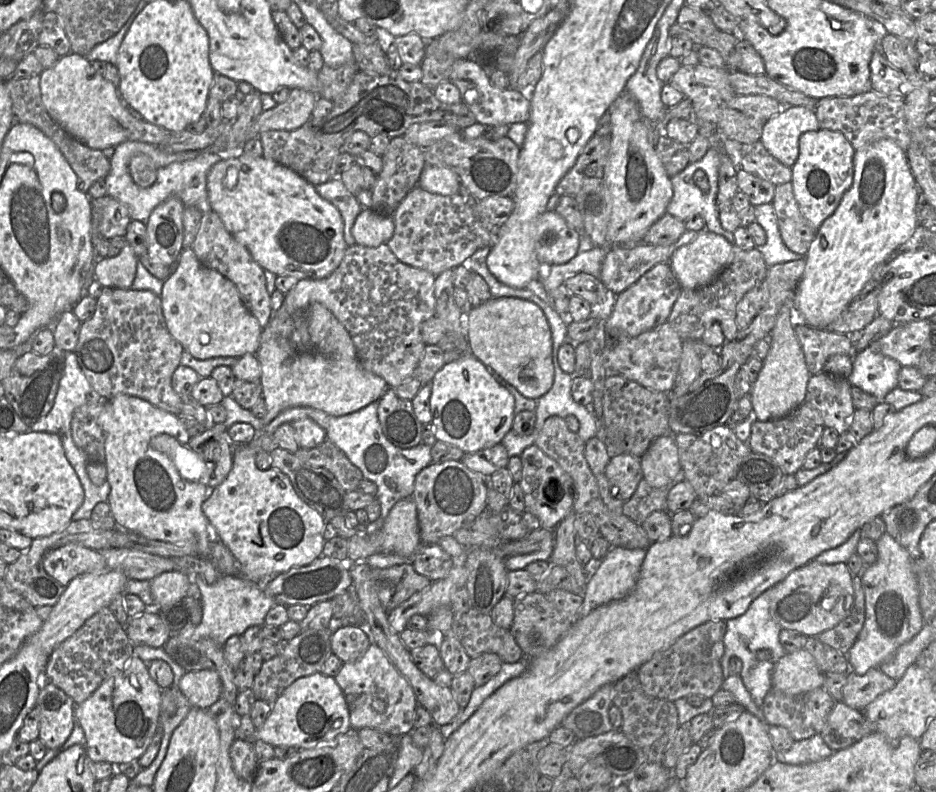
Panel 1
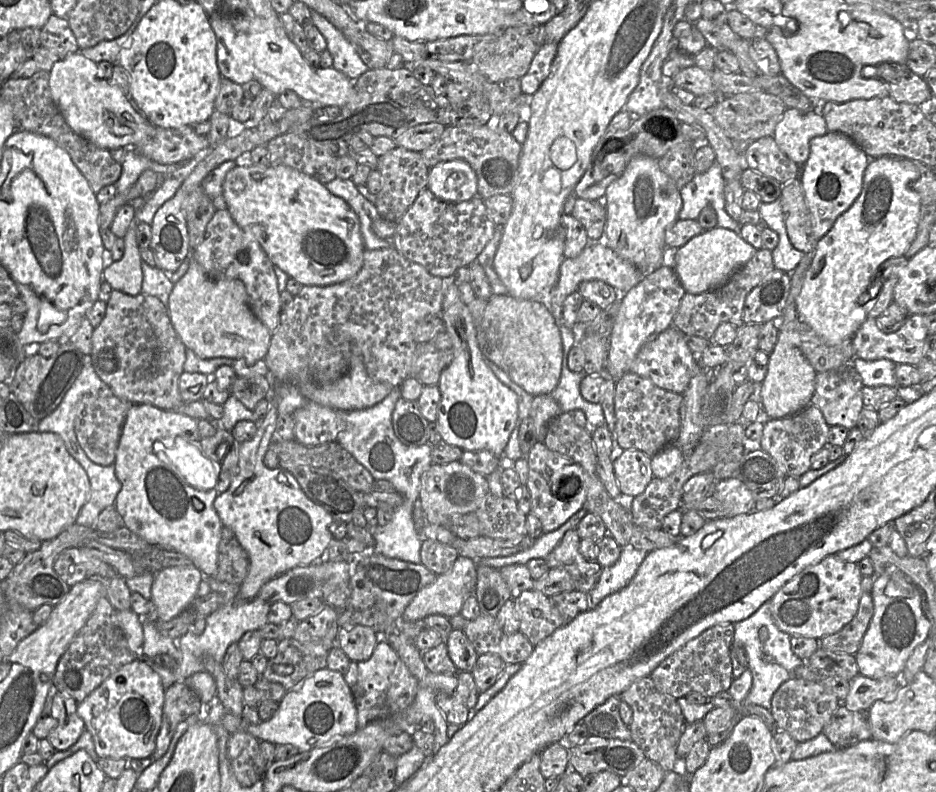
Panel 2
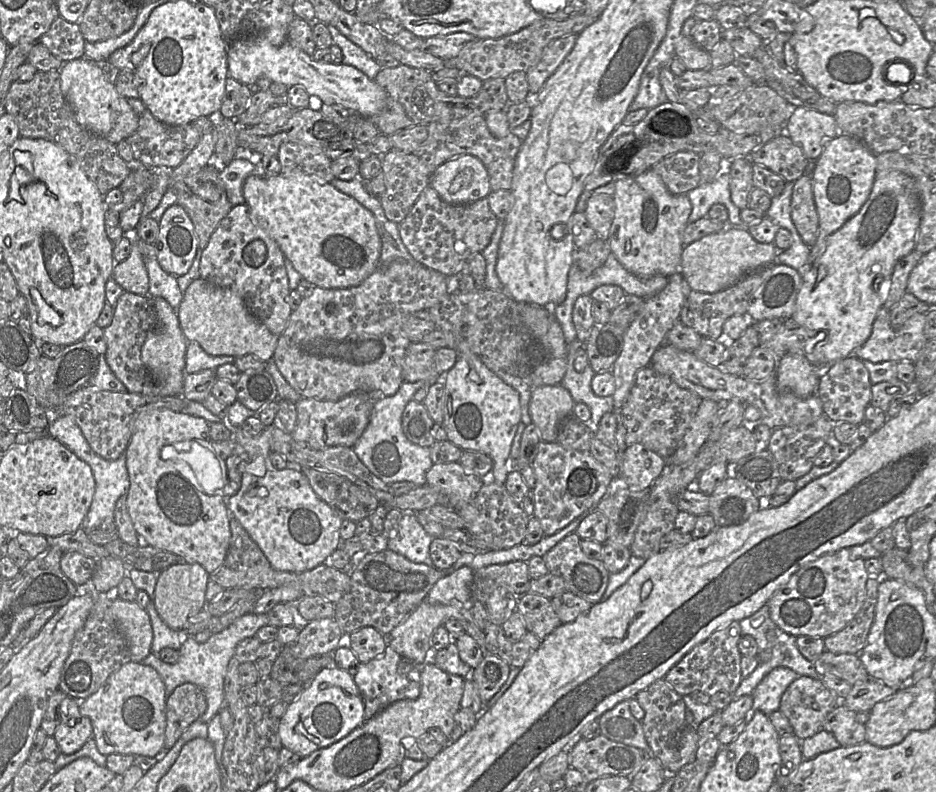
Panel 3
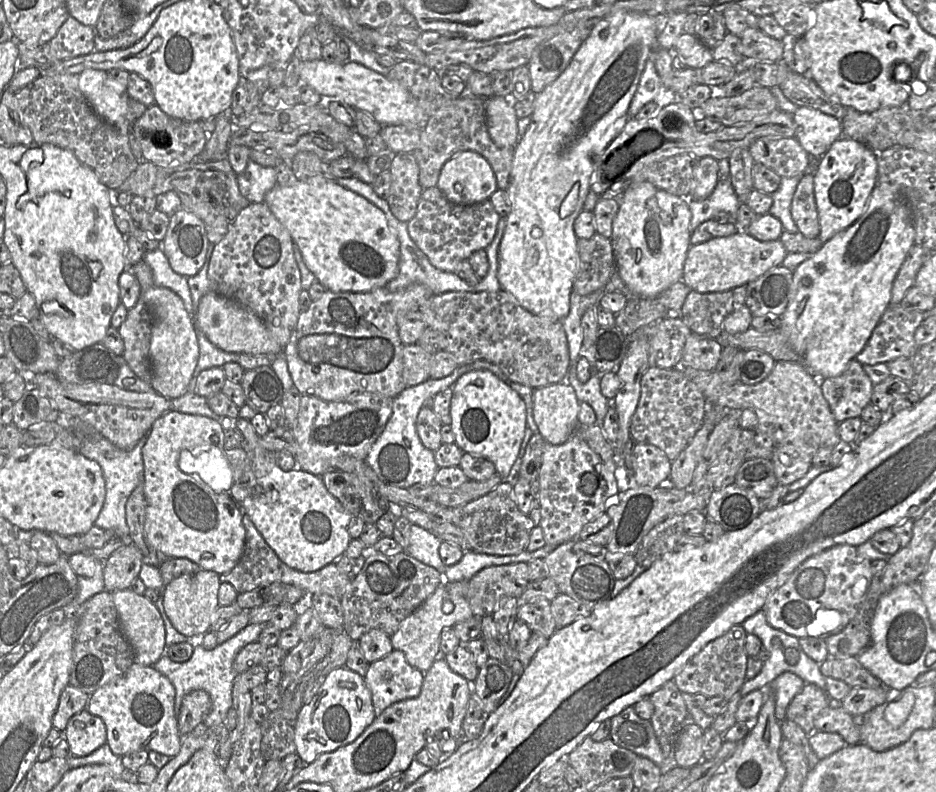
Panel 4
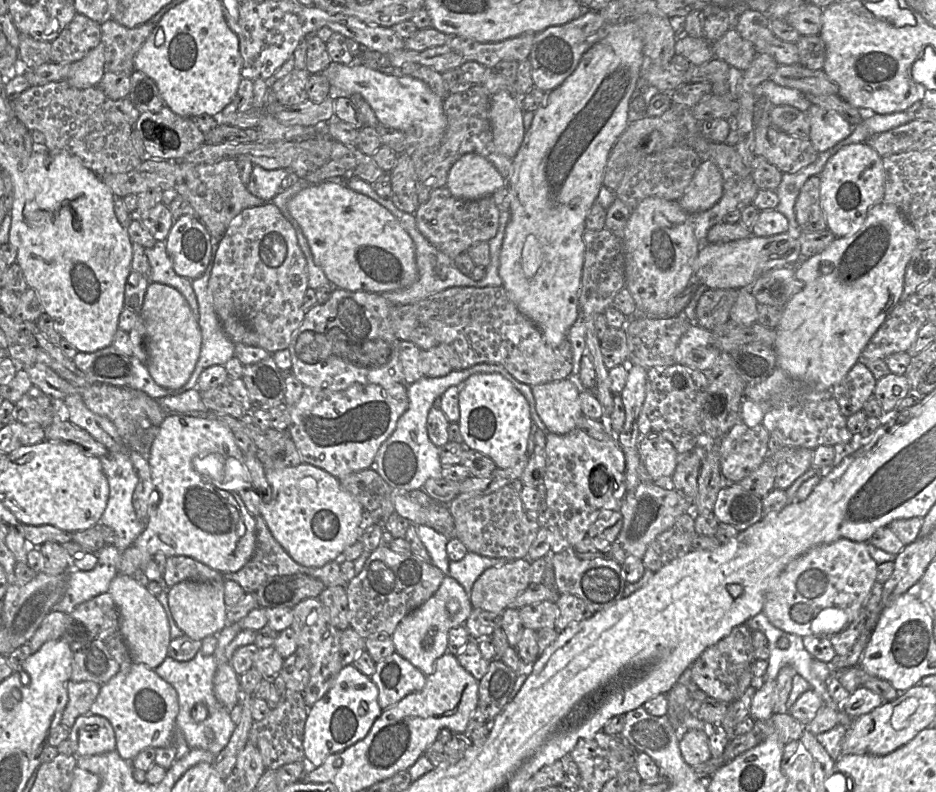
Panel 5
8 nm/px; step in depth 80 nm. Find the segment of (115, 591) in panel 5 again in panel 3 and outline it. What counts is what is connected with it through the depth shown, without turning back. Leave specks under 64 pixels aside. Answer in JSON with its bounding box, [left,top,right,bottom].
[112,597,153,662]

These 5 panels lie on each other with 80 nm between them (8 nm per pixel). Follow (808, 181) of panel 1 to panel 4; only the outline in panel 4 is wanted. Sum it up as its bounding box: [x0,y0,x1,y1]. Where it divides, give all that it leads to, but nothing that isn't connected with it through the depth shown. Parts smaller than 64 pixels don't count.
[813,135,878,243]

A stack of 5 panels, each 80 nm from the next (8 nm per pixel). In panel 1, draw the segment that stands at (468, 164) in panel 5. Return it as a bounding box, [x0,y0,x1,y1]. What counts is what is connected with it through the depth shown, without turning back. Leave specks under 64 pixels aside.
[418,164,462,196]

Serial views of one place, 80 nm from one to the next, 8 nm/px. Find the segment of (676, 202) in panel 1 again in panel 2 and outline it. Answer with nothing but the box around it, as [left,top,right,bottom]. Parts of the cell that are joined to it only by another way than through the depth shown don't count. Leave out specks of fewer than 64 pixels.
[679,161,742,234]

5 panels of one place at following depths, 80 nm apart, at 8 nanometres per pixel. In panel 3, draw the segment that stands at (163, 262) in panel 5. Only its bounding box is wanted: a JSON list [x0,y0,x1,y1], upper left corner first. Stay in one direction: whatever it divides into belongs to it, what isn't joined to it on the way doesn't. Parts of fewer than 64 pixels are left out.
[145,258,183,310]

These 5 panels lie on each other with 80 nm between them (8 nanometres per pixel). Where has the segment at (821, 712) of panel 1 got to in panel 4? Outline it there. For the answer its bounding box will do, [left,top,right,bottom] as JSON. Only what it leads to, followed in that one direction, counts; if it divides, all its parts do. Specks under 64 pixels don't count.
[786,683,831,735]

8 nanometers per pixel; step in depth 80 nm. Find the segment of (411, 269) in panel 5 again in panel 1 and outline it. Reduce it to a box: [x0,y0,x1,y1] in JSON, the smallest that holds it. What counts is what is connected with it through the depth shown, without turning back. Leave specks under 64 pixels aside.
[207,154,349,280]

